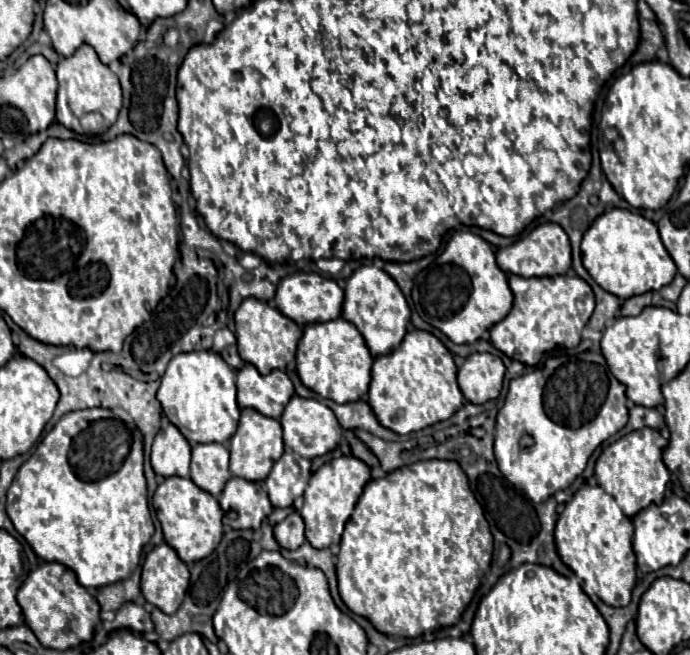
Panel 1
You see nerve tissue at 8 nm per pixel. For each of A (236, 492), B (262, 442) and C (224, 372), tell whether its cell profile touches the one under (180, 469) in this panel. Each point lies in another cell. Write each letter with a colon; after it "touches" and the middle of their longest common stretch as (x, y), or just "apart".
A: apart
B: apart
C: touches (179, 430)

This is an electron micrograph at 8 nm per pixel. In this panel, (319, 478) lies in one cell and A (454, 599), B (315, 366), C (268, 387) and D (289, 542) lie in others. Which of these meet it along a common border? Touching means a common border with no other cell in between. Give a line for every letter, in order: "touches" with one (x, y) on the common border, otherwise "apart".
A: touches (352, 511)
B: apart
C: apart
D: touches (304, 525)

